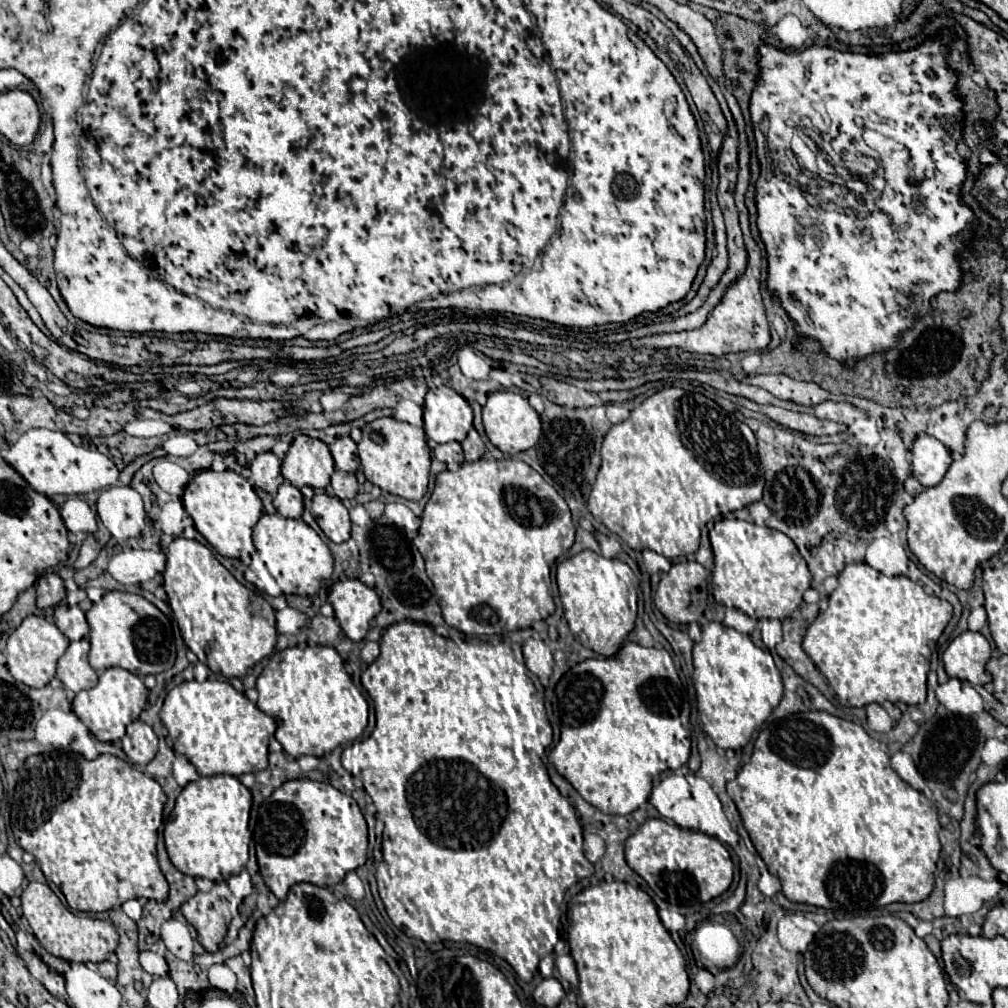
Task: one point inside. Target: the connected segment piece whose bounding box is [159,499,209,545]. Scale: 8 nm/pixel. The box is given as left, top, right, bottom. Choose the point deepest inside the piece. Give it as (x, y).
(174, 520)

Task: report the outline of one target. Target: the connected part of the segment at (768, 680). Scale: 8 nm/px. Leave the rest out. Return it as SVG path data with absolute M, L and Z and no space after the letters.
M709 621L701 627L701 641L693 647L693 683L705 733L721 749L741 749L753 731L771 715L783 697L779 669L769 651L753 645L749 635Z

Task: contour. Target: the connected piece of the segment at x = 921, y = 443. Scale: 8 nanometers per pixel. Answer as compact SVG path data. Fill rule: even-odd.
M917 435L911 447L913 477L923 485L937 485L951 465L951 451L931 435Z

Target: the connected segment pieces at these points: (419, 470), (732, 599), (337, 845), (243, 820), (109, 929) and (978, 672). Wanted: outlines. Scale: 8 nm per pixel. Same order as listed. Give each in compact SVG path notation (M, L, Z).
M381 417L367 423L361 429L361 433L363 435L361 441L357 443L357 455L367 481L371 481L373 485L381 487L391 495L409 501L419 501L427 493L431 465L431 453L425 441L425 431L409 423L395 421L393 417Z
M735 517L725 518L715 523L709 531L709 539L715 555L715 569L711 573L711 593L717 603L725 607L737 607L753 619L787 619L801 603L803 593L811 587L811 573L805 559L799 555L795 543L781 531L759 527L752 520L741 520Z
M309 779L287 781L279 789L275 789L269 799L263 801L263 805L259 807L257 825L253 829L253 839L255 839L259 873L265 885L269 887L269 891L279 901L287 897L289 887L295 883L313 883L319 887L333 887L341 883L349 871L365 865L367 847L369 847L367 823L355 799L327 783L309 781Z
M233 775L199 777L177 797L175 809L164 826L164 841L171 863L185 875L227 881L247 863L251 791Z
M31 881L23 893L21 893L21 909L25 919L29 921L33 935L37 941L55 957L61 957L65 961L79 961L79 963L99 963L107 961L109 953L115 951L119 935L113 929L113 923L91 919L91 917L75 917L61 901L59 897L49 889L47 883Z
M965 631L955 637L943 653L943 665L949 677L965 679L973 685L985 685L991 681L985 671L985 663L989 661L989 641L981 633Z

